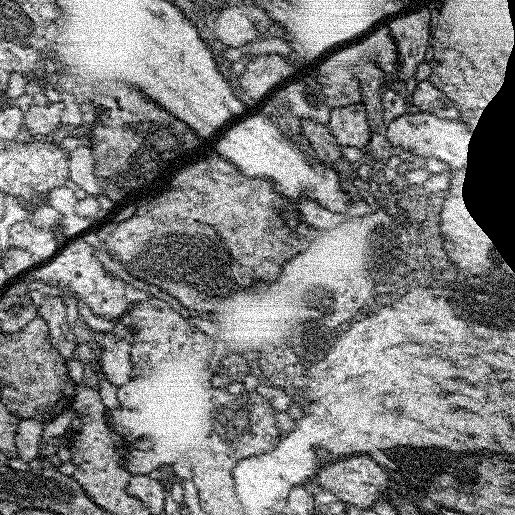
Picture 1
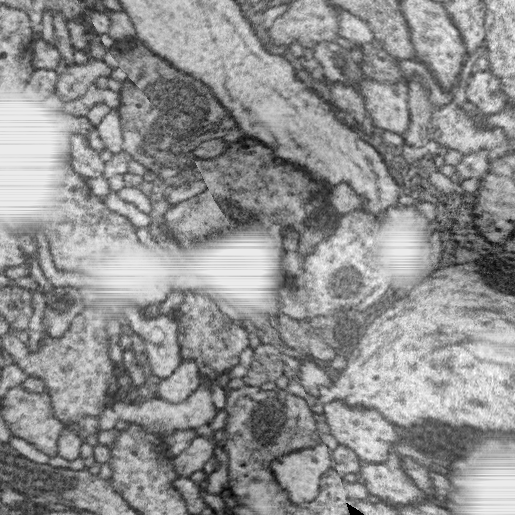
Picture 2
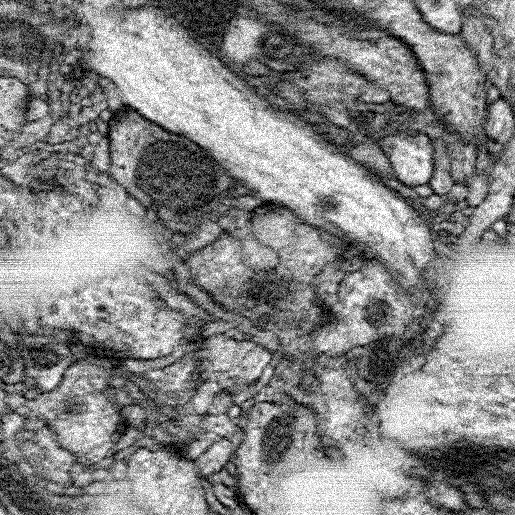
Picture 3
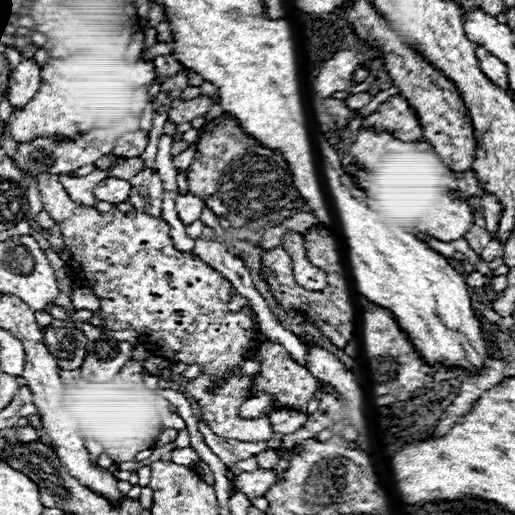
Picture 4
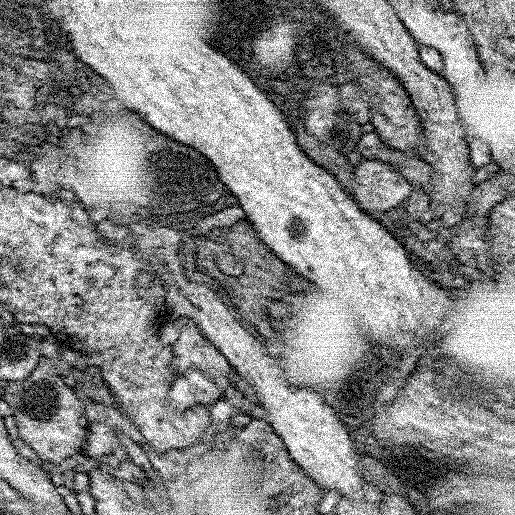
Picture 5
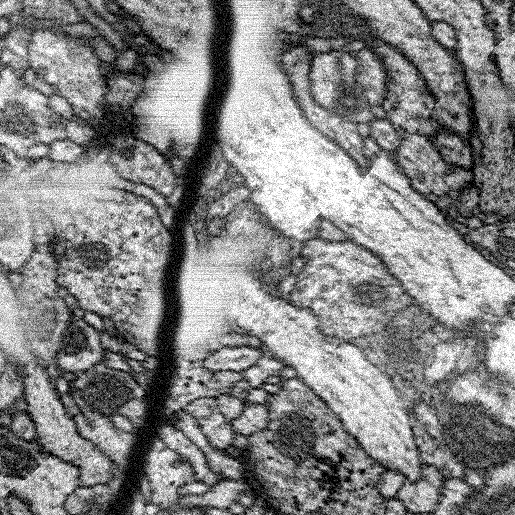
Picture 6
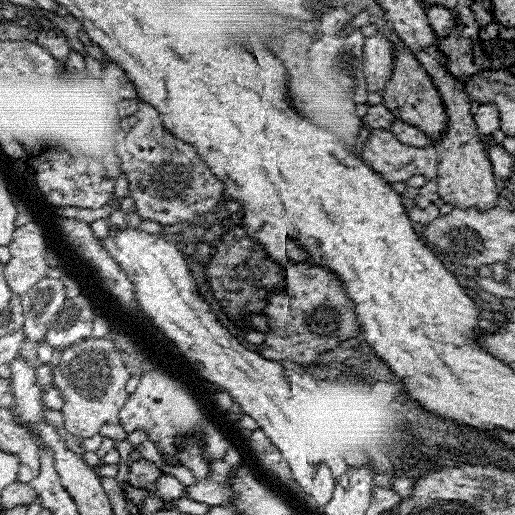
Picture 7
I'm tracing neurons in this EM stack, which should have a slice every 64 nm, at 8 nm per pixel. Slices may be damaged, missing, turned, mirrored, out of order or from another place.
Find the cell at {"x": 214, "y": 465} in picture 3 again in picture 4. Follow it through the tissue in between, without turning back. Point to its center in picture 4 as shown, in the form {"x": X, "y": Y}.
{"x": 253, "y": 484}

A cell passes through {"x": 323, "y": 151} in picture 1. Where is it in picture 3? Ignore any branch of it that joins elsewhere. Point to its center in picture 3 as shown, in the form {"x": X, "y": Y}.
{"x": 369, "y": 154}

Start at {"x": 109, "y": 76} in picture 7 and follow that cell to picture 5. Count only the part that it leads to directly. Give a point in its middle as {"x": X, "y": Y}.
{"x": 100, "y": 95}

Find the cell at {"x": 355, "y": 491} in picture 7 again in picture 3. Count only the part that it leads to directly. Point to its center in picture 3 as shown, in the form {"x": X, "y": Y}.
{"x": 410, "y": 511}

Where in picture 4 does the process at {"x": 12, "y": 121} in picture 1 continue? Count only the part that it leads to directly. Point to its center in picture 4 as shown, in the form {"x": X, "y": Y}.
{"x": 40, "y": 156}

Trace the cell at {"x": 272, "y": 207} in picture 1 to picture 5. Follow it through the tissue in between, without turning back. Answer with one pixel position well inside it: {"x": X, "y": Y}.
{"x": 265, "y": 274}

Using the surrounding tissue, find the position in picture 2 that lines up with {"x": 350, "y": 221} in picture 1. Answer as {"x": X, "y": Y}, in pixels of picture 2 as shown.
{"x": 385, "y": 206}

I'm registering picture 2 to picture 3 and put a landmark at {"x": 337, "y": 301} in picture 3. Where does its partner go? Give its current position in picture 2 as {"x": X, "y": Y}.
{"x": 297, "y": 262}

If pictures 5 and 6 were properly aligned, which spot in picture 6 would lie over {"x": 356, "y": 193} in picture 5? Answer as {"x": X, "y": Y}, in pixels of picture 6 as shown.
{"x": 406, "y": 168}

